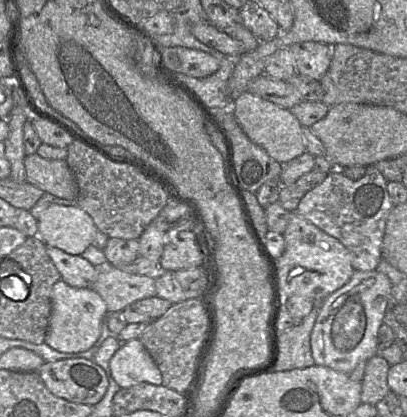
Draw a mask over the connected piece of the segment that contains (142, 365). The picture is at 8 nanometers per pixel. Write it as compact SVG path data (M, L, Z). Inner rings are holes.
M139 339L122 342L112 356L109 367L120 388L129 388L140 383L156 386L162 384L158 366Z

